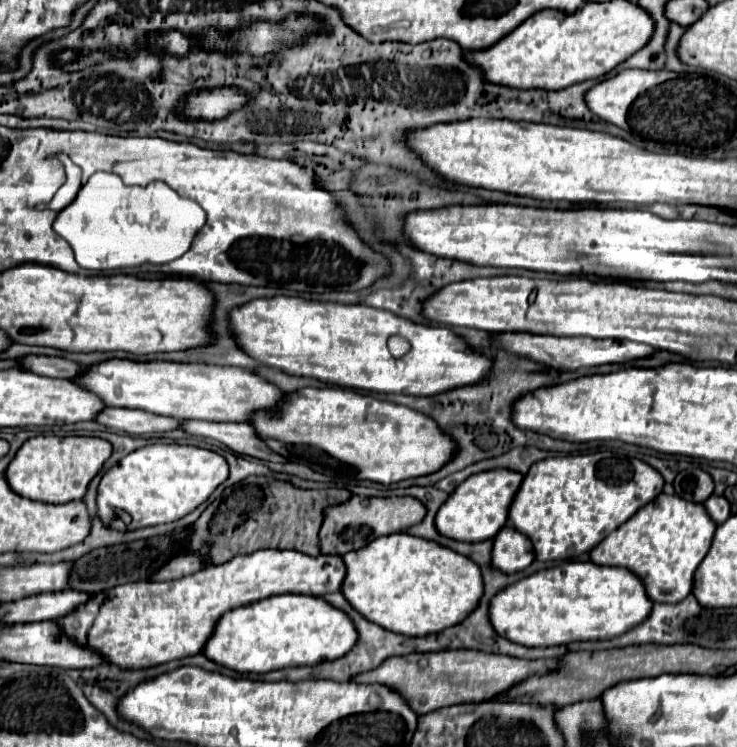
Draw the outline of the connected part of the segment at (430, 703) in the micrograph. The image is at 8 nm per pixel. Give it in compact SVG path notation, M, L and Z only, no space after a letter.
M447 649L437 653L409 653L409 655L395 655L385 659L377 669L359 673L351 677L355 683L381 683L393 691L397 691L407 705L417 713L425 715L433 709L441 709L445 705L457 705L457 703L479 703L485 699L491 699L493 695L499 695L501 691L507 691L513 687L513 683L519 683L525 679L525 675L547 671L549 667L557 667L555 659L517 659L507 655L489 655L479 653L473 649Z

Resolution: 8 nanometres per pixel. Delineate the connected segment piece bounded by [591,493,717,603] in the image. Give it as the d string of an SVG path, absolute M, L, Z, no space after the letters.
M661 493L613 531L609 539L593 547L591 561L599 565L621 565L629 571L633 569L635 575L643 579L649 597L655 603L679 603L693 589L693 575L711 547L715 529L717 523L701 503Z

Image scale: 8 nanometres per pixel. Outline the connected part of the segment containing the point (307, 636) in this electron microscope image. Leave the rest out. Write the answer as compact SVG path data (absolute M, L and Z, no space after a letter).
M275 595L223 615L203 655L237 673L267 673L341 659L355 647L357 639L359 631L351 617L323 597Z

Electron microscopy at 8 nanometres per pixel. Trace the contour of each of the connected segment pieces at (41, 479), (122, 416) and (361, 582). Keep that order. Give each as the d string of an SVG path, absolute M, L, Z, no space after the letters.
M37 435L27 439L17 451L7 469L7 481L11 483L15 493L33 501L65 503L73 499L83 499L91 479L101 471L111 453L111 443L99 437Z
M105 407L101 413L97 413L95 421L105 425L107 429L121 431L127 435L171 431L179 427L179 419L155 415L141 409L123 409L123 407Z
M409 533L375 539L369 547L351 551L343 559L347 575L341 591L347 601L373 623L409 637L439 633L461 623L483 597L483 575L475 561Z

